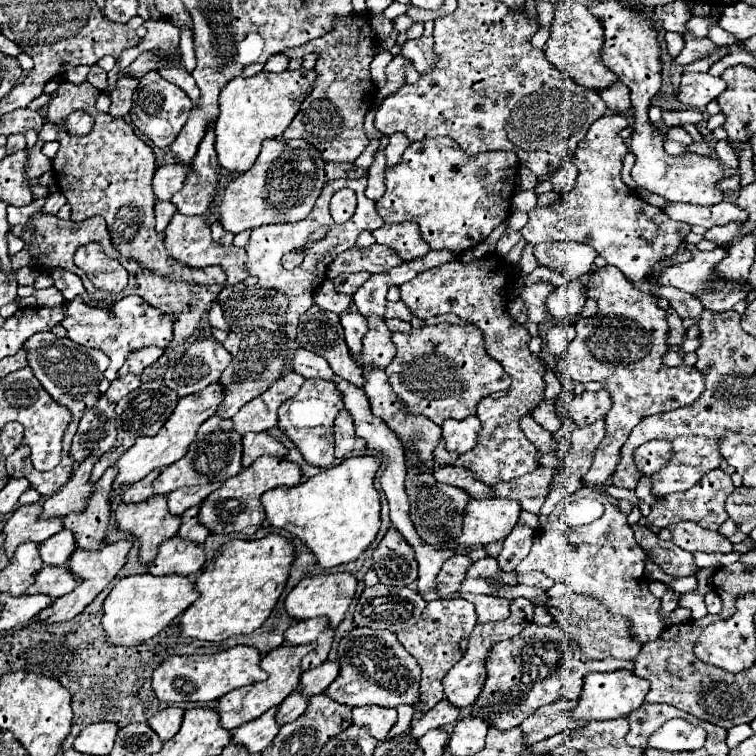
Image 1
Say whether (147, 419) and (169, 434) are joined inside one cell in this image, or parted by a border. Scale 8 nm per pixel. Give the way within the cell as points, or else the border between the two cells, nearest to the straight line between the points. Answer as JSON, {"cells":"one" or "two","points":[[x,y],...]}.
{"cells":"two","points":[[125,452],[131,446],[134,446],[140,437],[156,436],[165,425],[165,422],[169,420],[171,414],[176,410],[180,397]]}

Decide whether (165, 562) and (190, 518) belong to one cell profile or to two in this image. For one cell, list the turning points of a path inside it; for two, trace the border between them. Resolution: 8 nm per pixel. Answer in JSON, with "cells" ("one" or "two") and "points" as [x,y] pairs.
{"cells":"two","points":[[178,535],[181,538],[183,538],[183,540],[192,540],[197,544],[203,545]]}

